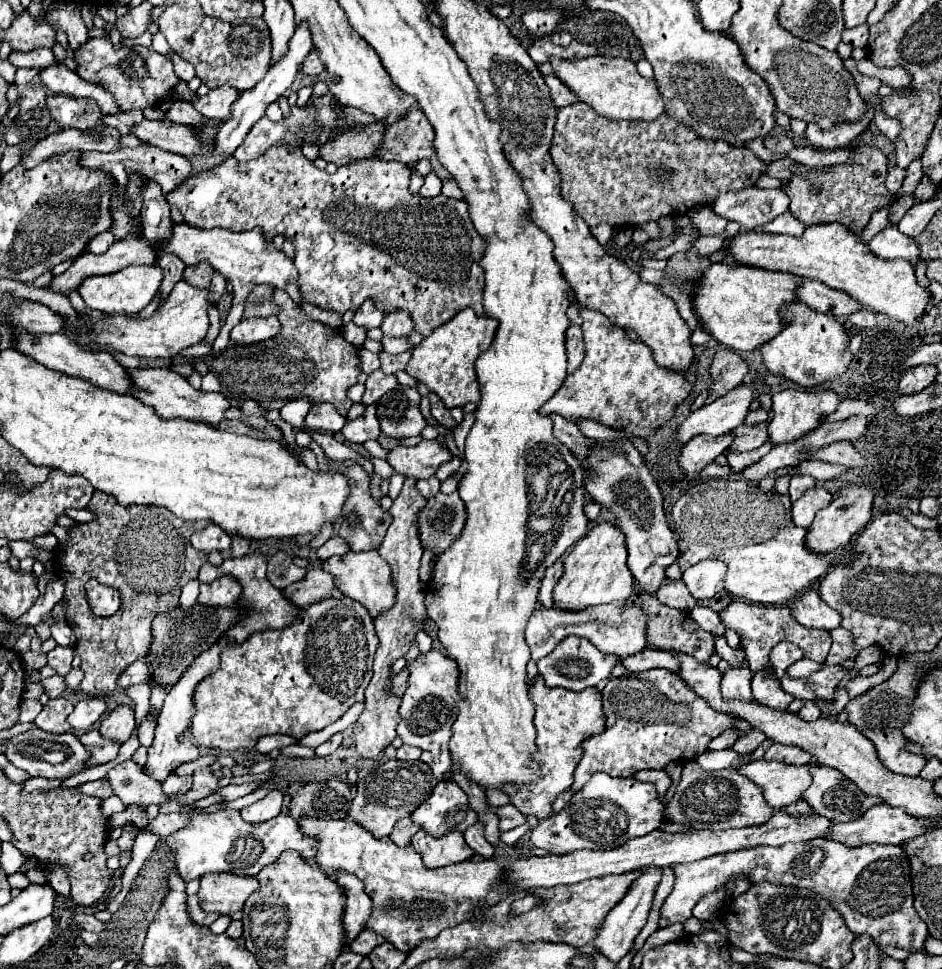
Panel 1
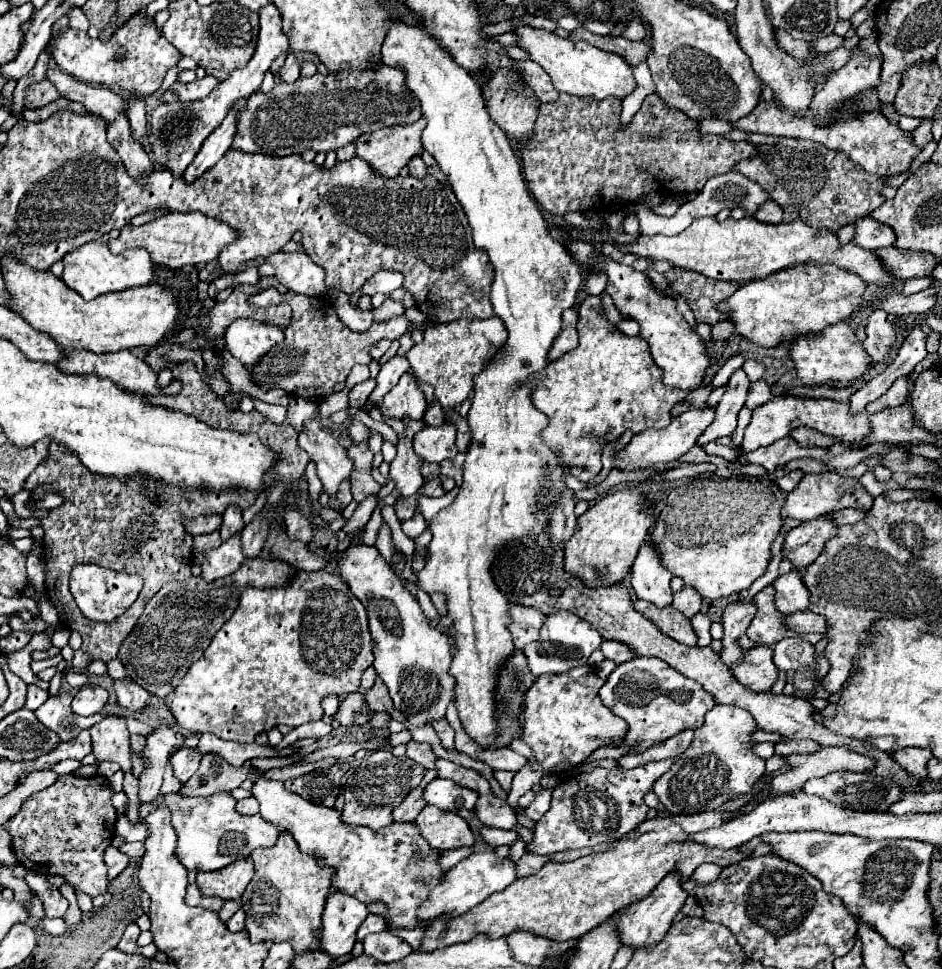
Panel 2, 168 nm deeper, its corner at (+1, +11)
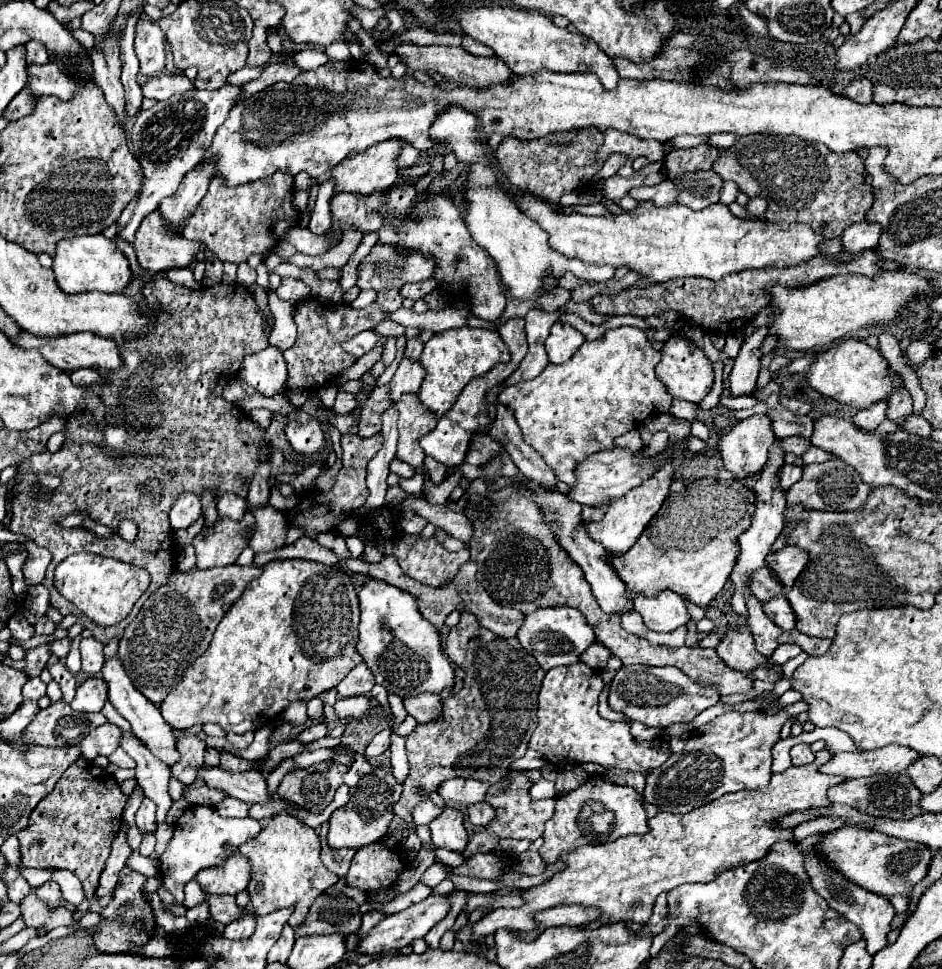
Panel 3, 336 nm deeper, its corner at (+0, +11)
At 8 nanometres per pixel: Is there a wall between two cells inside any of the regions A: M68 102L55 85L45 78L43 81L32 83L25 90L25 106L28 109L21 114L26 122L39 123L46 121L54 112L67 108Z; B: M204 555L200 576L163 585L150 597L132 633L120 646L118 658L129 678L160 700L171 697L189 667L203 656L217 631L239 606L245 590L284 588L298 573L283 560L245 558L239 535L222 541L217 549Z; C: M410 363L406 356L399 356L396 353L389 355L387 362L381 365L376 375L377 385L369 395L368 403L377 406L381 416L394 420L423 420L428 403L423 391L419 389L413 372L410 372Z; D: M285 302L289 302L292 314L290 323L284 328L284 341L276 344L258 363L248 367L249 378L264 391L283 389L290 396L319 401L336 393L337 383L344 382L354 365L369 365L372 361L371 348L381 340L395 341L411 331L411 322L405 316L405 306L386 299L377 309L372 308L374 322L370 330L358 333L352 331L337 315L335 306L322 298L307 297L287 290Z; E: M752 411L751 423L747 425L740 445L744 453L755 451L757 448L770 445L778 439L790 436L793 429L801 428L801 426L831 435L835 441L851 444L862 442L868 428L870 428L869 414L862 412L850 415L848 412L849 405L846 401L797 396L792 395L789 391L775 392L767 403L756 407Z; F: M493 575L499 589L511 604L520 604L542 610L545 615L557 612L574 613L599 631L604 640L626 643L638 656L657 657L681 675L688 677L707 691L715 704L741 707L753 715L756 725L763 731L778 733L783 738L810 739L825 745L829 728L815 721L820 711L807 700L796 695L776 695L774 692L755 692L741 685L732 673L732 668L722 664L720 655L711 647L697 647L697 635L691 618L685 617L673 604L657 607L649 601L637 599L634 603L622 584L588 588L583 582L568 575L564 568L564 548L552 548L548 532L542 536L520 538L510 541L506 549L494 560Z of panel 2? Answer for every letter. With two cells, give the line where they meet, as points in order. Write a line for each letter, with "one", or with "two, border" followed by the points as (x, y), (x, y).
A: two, border (62, 97), (40, 107), (28, 108)
B: two, border (246, 558), (234, 572), (219, 579), (206, 581), (200, 575)
C: two, border (408, 371), (384, 395), (381, 402), (375, 405)
D: two, border (404, 314), (392, 316), (385, 322), (374, 322)
E: one
F: two, border (632, 603), (636, 610), (643, 613), (664, 634), (667, 634), (674, 640), (696, 646)

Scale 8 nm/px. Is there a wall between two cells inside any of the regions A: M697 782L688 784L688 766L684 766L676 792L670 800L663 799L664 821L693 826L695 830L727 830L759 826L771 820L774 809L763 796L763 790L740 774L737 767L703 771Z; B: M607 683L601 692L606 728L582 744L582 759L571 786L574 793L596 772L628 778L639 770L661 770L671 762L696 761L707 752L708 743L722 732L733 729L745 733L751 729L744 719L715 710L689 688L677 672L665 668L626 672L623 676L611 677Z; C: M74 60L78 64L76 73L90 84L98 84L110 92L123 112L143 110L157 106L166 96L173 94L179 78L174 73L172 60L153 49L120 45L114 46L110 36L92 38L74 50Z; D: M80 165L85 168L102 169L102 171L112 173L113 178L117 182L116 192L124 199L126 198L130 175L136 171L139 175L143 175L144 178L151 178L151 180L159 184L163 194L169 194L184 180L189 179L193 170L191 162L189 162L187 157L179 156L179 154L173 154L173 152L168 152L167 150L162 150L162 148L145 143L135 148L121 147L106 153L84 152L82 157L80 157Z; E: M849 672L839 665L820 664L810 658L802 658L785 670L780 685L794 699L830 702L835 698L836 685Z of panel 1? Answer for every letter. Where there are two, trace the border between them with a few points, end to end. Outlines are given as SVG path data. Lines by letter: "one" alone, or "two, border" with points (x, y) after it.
A: one
B: one
C: one
D: one
E: two, border (824, 665), (804, 677), (793, 677), (785, 673)

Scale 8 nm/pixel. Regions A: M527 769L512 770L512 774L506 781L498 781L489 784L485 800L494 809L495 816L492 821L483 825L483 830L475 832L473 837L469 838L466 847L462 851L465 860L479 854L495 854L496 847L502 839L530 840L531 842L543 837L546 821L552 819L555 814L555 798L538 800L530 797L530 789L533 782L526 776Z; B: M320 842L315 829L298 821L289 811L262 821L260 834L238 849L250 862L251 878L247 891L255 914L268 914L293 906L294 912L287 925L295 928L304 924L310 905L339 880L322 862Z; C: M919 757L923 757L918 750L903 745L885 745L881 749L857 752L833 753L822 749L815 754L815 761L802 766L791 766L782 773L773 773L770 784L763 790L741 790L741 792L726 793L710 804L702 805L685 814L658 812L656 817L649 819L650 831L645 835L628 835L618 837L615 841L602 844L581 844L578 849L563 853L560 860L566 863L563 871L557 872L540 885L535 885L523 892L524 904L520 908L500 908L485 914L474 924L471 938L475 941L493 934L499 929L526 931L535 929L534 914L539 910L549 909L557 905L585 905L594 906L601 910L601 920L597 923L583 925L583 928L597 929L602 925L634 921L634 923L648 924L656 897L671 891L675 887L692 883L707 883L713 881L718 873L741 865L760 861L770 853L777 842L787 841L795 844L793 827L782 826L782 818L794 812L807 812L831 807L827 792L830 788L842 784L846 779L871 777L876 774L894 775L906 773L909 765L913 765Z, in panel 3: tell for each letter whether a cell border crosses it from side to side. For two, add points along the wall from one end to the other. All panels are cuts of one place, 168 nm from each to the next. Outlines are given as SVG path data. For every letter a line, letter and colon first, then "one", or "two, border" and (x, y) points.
A: one
B: one
C: two, border (833, 754), (820, 770), (846, 778)

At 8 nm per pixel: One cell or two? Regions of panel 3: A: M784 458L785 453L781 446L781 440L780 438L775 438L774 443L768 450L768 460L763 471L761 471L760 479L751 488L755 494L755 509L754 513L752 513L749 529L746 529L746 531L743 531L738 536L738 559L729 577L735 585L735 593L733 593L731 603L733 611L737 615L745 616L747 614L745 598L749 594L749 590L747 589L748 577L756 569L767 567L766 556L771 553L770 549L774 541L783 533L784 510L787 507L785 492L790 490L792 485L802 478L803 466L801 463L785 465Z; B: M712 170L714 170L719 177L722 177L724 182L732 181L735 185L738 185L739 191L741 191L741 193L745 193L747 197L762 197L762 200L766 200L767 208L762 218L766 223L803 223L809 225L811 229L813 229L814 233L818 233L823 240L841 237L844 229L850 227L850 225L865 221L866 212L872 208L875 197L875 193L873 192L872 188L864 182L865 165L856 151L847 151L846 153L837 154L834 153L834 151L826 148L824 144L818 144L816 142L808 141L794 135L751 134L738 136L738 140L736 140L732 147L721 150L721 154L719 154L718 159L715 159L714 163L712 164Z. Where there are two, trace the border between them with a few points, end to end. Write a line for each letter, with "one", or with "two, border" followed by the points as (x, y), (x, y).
A: two, border (784, 465), (780, 470), (779, 484), (785, 491)
B: one

